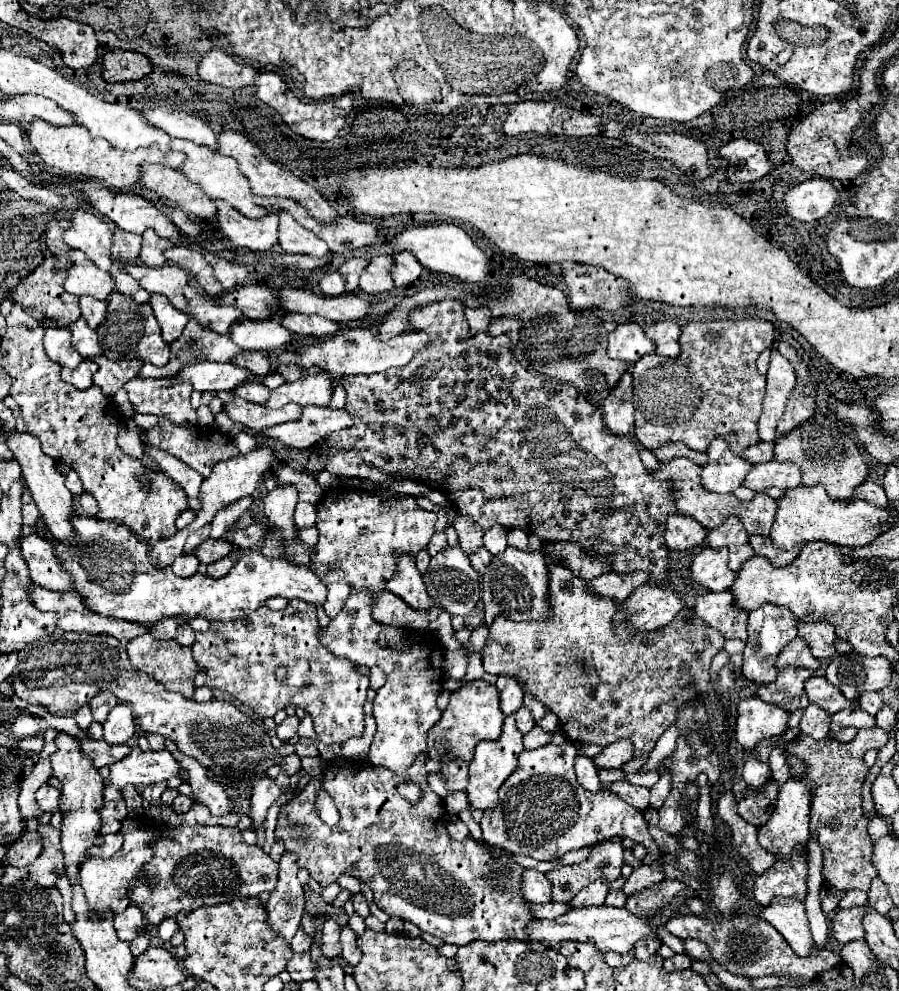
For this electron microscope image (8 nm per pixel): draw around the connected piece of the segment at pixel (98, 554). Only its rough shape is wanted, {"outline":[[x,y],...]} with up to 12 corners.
{"outline":[[126,525],[46,533],[82,603],[150,625],[228,621],[276,595],[324,605],[308,567],[242,553],[222,579],[154,565]]}

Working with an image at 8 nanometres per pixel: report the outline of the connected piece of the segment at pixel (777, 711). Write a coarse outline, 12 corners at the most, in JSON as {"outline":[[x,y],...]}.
{"outline":[[760,697],[738,703],[736,741],[750,751],[786,731],[788,711]]}

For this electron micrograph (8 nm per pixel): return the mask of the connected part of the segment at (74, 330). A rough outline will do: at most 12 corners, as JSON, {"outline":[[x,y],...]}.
{"outline":[[84,319],[68,325],[72,347],[84,357],[98,357],[98,335]]}

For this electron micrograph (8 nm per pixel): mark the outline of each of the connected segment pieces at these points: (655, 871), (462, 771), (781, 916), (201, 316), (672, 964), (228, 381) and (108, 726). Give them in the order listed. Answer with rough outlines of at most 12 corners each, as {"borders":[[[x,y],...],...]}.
{"borders":[[[640,865],[632,871],[622,891],[632,895],[640,889],[660,883],[662,867]],[[446,763],[438,773],[448,795],[466,789],[468,763]],[[776,897],[760,917],[796,955],[814,941],[802,901]],[[186,285],[188,315],[204,329],[228,333],[242,319],[236,307]],[[674,955],[664,959],[666,971],[690,969],[688,955]],[[196,363],[172,383],[232,391],[252,377],[234,363]],[[116,705],[104,721],[104,741],[120,745],[132,739],[132,709]]]}

